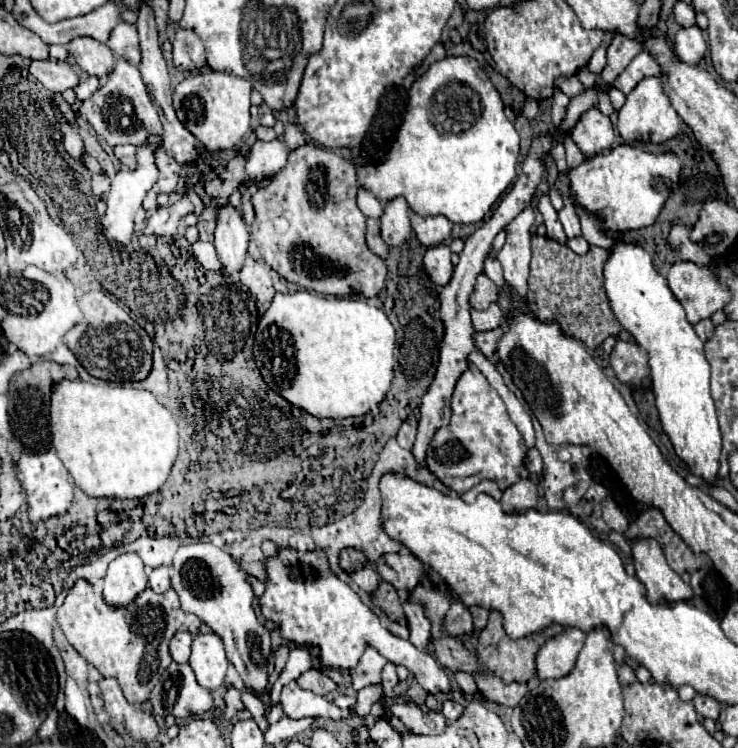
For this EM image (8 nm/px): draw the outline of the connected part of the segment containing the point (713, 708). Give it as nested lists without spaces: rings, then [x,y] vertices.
[[[694,695],[692,705],[700,717],[710,717],[714,721],[718,719],[720,709],[722,709],[722,705],[718,701],[714,701],[712,697],[706,697],[706,695]]]

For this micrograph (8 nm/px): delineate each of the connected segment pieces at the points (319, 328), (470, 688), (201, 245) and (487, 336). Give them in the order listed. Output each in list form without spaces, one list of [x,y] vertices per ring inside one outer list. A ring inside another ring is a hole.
[[[298,291],[298,293],[288,293],[288,295],[282,295],[282,293],[276,293],[268,311],[264,313],[264,317],[260,319],[258,323],[258,331],[256,331],[256,343],[254,343],[254,359],[256,359],[256,365],[266,381],[266,385],[276,391],[278,395],[282,395],[288,403],[292,403],[294,407],[298,409],[304,409],[308,411],[310,415],[314,417],[330,417],[330,419],[346,419],[346,417],[362,417],[366,415],[372,407],[380,405],[386,397],[386,393],[390,391],[390,385],[392,385],[392,379],[394,379],[394,343],[396,343],[396,337],[394,337],[394,327],[392,323],[388,321],[388,317],[384,315],[382,309],[376,309],[376,307],[370,307],[366,305],[364,301],[360,299],[336,299],[336,297],[324,297],[320,293],[314,293],[314,291]]]
[[[456,671],[456,673],[454,673],[454,679],[456,679],[456,683],[460,685],[460,689],[462,689],[464,693],[474,695],[474,693],[478,691],[478,689],[476,689],[476,683],[474,683],[474,679],[472,679],[472,675],[470,675],[470,673]]]
[[[196,241],[192,245],[192,255],[194,255],[196,263],[202,265],[204,269],[210,269],[210,271],[218,271],[220,269],[220,261],[216,257],[216,251],[214,251],[214,245],[212,243]]]
[[[504,323],[498,329],[492,329],[488,333],[476,333],[474,343],[480,349],[480,353],[484,353],[486,357],[492,357],[496,349],[496,341],[500,339],[500,333],[504,333]]]

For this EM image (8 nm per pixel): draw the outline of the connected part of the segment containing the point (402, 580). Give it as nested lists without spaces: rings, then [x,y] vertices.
[[[386,553],[376,561],[378,575],[398,591],[414,589],[424,577],[424,565],[414,555]]]

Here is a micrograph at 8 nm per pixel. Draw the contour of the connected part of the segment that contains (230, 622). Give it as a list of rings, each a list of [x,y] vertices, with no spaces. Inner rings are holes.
[[[212,543],[182,545],[174,555],[172,569],[172,589],[178,593],[182,609],[194,613],[216,635],[220,635],[226,647],[226,657],[240,673],[244,685],[254,689],[256,693],[262,691],[268,683],[266,665],[272,647],[270,631],[258,621],[252,605],[254,589],[248,581],[248,573],[232,555],[214,547]]]

